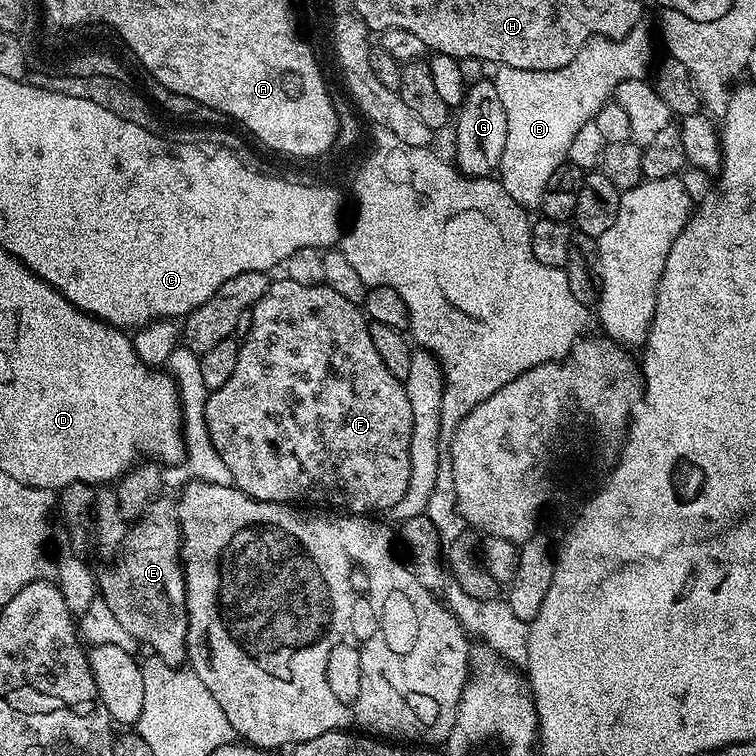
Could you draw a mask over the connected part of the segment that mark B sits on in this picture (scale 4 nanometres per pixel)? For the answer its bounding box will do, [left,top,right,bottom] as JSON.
[494,26,652,210]

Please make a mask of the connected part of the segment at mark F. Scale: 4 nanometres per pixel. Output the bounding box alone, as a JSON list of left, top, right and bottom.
[206,278,411,514]

